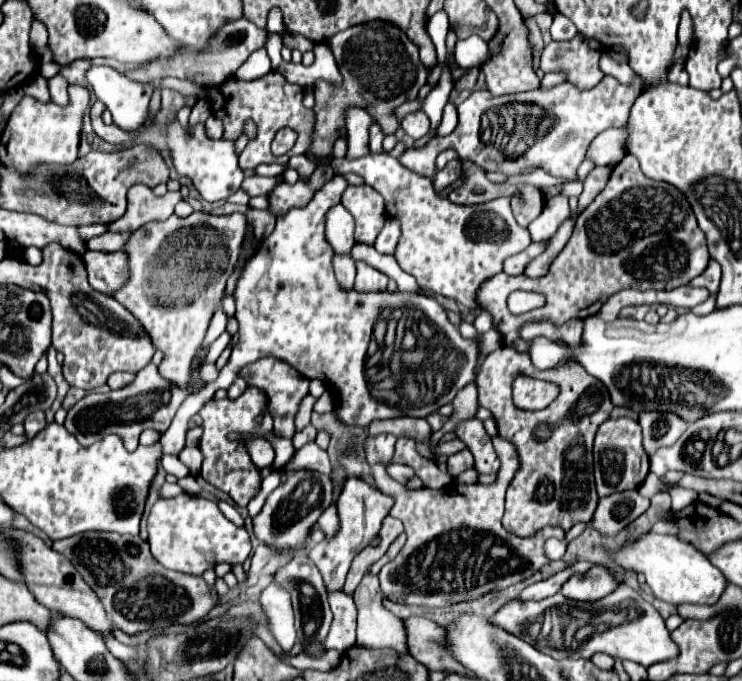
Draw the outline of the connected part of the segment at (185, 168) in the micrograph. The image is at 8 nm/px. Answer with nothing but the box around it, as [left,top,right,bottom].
[169,120,243,202]

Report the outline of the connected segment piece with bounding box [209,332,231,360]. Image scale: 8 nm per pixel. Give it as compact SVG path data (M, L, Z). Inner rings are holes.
M223 332L211 346L209 346L209 358L211 360L215 360L215 358L219 358L219 354L227 348L227 344L229 344L229 340L231 340L231 334L229 332Z

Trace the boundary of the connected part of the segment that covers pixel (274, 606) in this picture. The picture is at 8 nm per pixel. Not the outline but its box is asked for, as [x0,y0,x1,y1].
[259,586,297,650]

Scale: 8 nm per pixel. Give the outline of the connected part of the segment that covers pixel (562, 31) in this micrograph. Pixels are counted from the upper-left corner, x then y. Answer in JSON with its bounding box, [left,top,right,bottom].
[551,12,577,40]

